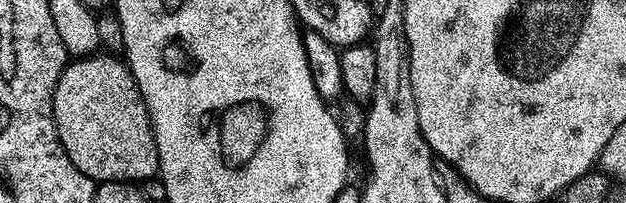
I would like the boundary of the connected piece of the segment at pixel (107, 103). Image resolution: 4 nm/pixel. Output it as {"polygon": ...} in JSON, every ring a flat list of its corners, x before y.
{"polygon":[[95,53,67,62,54,90,54,127,58,131,62,151,68,153,72,165,76,165,76,169,80,169,80,173,94,180,95,184,138,185,142,180,152,179,158,175,158,150,148,109,140,97,140,89,132,77,130,68,121,58]]}

